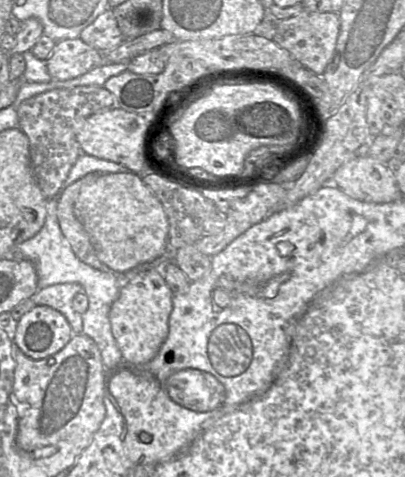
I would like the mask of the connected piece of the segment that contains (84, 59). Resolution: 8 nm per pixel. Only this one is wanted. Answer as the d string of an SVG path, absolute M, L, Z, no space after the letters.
M80 37L56 42L46 60L52 80L66 81L81 76L100 64L101 52Z

